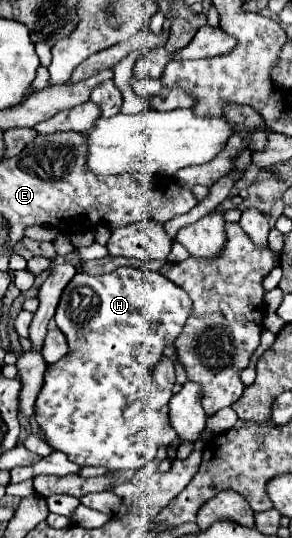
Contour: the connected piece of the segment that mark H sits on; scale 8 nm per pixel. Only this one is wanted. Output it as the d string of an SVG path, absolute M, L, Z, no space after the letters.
M120 267L112 273L104 273L104 275L88 275L88 273L76 273L70 281L70 285L64 289L62 293L62 299L58 303L58 309L56 309L56 323L60 327L60 331L66 335L68 339L68 345L70 345L70 353L66 357L62 357L62 361L54 363L54 365L48 365L48 371L44 375L44 385L42 385L42 391L36 399L36 419L42 427L42 433L46 437L46 441L56 449L56 451L62 451L68 455L68 459L72 463L78 463L78 465L102 465L106 467L108 471L136 471L140 467L144 467L148 461L152 461L156 457L156 449L158 449L158 441L160 441L160 435L162 435L162 423L156 419L156 415L146 415L150 413L148 409L130 409L130 391L142 391L146 389L146 383L148 383L148 371L154 369L154 365L162 359L162 349L166 345L172 345L176 341L176 337L180 335L180 329L184 327L188 315L192 313L192 301L188 297L188 293L184 293L184 289L180 289L178 285L174 285L172 281L164 279L160 273L146 273L146 271L140 271L140 269L134 269L134 267Z

